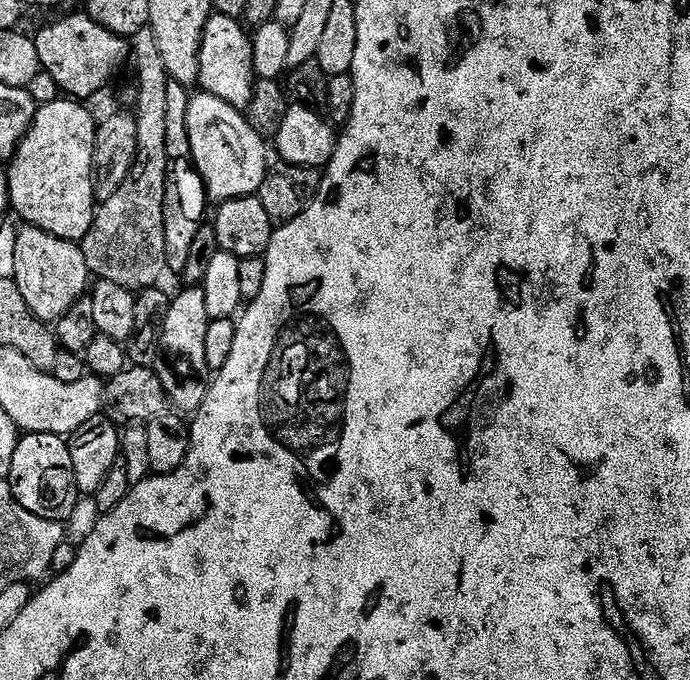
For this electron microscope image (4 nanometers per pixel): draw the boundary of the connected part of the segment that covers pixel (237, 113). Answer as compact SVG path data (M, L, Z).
M206 91L197 93L189 99L186 110L190 159L204 179L209 201L221 205L234 198L257 195L270 167L265 137L253 130L241 109L222 102L222 98L214 98Z

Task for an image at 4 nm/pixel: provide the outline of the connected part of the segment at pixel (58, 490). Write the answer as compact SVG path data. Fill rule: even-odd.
M29 432L21 435L18 446L14 450L14 458L7 479L8 484L12 487L12 493L17 502L26 510L30 510L30 514L38 514L38 518L43 520L66 522L70 518L77 500L82 496L80 487L76 485L74 478L74 458L70 458L68 445L69 441L65 437L45 432Z

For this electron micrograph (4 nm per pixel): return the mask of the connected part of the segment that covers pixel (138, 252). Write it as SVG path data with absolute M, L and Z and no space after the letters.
M151 27L138 30L138 34L131 37L130 56L134 64L136 60L134 115L138 122L138 150L134 166L130 166L130 174L126 174L126 182L118 186L114 198L96 208L94 222L79 246L89 273L96 280L143 290L157 287L168 272L164 199L170 167L170 153L166 150L166 90L170 77Z

